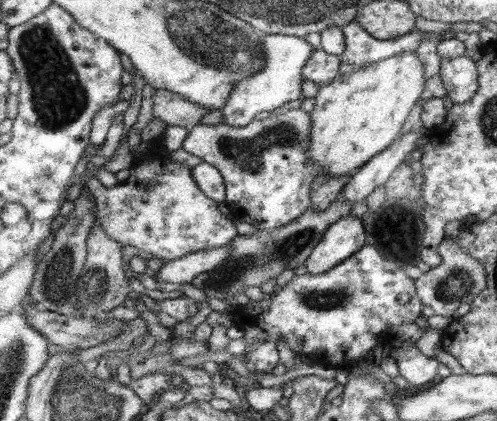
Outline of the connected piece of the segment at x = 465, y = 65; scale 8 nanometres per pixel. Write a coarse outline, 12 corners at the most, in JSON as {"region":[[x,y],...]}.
{"region":[[465,55],[442,59],[447,98],[464,104],[479,88],[477,64]]}

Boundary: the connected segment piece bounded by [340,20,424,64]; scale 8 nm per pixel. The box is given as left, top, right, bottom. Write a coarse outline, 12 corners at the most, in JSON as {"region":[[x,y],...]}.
{"region":[[356,20],[341,27],[344,64],[372,64],[416,51],[414,31],[385,41]]}

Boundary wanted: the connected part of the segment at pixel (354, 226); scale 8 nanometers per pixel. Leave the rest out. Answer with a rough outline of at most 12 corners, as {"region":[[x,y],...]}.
{"region":[[350,214],[324,231],[304,262],[320,274],[366,242],[363,218]]}

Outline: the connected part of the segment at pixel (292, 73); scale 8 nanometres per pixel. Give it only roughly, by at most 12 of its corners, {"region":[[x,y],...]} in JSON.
{"region":[[265,34],[263,68],[235,84],[222,123],[300,99],[315,50],[304,37]]}

